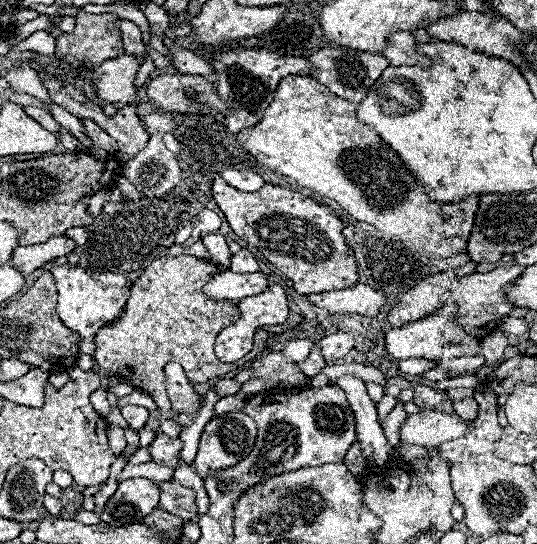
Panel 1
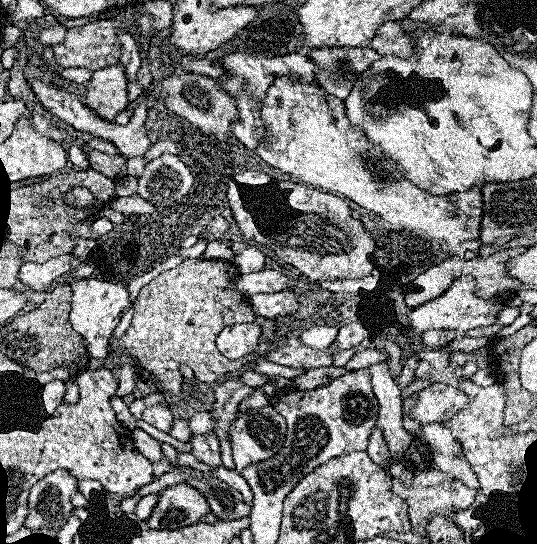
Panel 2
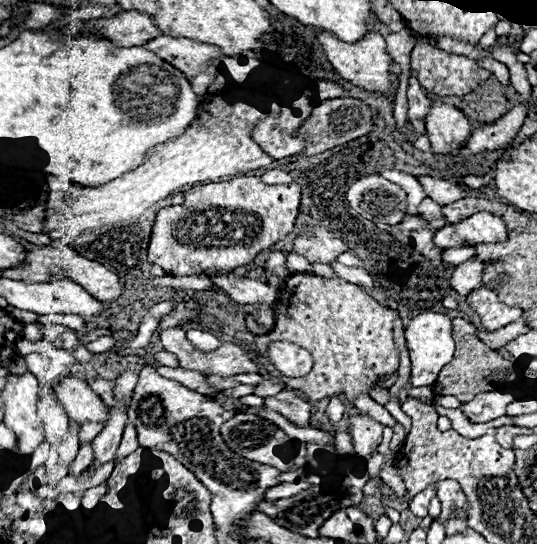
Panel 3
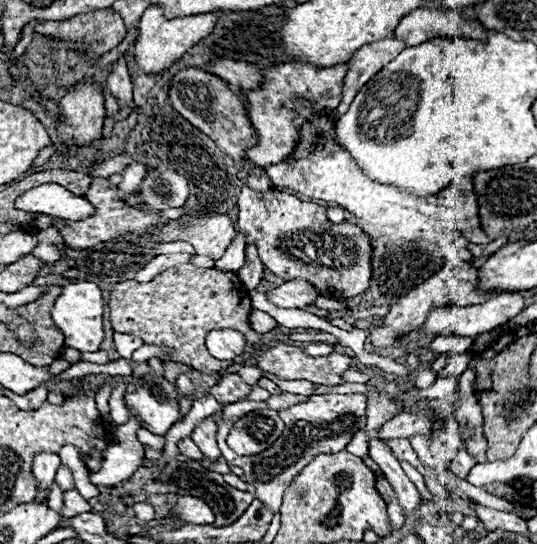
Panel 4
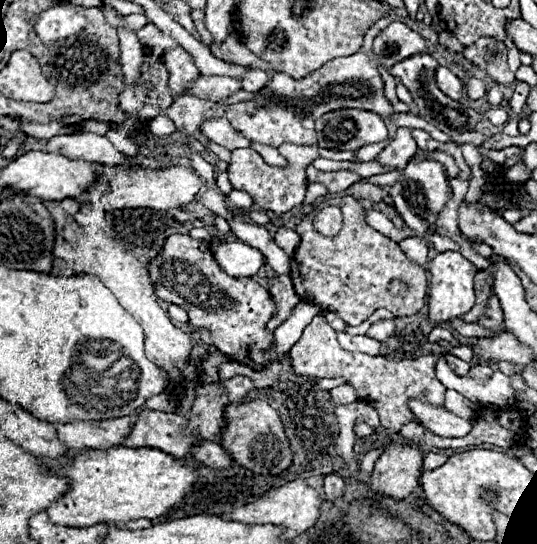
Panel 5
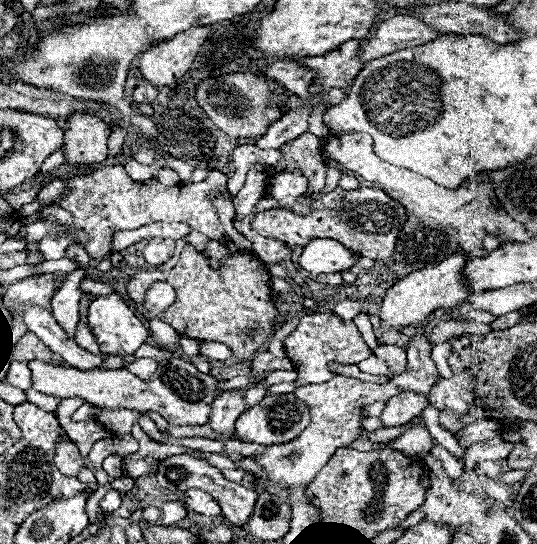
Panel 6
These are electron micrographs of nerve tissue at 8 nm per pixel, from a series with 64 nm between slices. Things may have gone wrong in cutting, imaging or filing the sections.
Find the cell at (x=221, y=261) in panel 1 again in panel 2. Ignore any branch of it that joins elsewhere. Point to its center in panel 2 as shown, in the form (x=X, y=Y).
(x=214, y=251)

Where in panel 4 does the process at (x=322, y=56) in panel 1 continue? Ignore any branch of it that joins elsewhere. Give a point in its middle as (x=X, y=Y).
(x=368, y=61)

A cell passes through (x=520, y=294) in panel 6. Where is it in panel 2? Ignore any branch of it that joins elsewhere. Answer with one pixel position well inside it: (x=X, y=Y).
(x=457, y=309)

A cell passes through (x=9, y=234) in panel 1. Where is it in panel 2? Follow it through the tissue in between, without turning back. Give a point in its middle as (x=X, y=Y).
(x=0, y=270)

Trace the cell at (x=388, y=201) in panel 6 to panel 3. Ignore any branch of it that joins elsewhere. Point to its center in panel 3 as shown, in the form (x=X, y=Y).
(x=216, y=224)

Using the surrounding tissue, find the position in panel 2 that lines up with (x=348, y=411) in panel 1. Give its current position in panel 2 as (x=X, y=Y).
(x=373, y=395)

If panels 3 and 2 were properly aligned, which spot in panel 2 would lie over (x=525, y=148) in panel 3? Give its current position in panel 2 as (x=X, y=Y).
(x=30, y=115)

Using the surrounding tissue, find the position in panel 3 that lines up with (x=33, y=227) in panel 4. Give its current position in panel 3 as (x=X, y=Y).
(x=492, y=261)

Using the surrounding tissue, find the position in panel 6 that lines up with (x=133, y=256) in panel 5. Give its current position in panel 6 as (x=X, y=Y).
(x=418, y=217)

